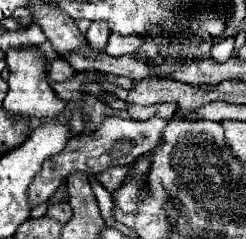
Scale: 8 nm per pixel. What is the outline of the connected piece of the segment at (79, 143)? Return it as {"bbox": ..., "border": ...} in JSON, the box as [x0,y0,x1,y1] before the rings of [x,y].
{"bbox":[27,116,169,208],"border":[[[111,116],[111,118],[105,118],[93,134],[69,138],[63,152],[51,156],[51,160],[47,160],[47,164],[43,164],[43,168],[39,170],[39,176],[35,176],[35,180],[29,184],[27,190],[29,190],[29,198],[31,198],[31,208],[37,204],[43,204],[59,188],[59,184],[65,182],[67,176],[73,172],[95,174],[95,172],[103,172],[113,166],[127,166],[135,158],[151,152],[157,146],[159,136],[167,122],[169,120],[161,120],[161,118],[137,122],[137,120],[127,120],[127,118],[123,120],[123,118]]]}

